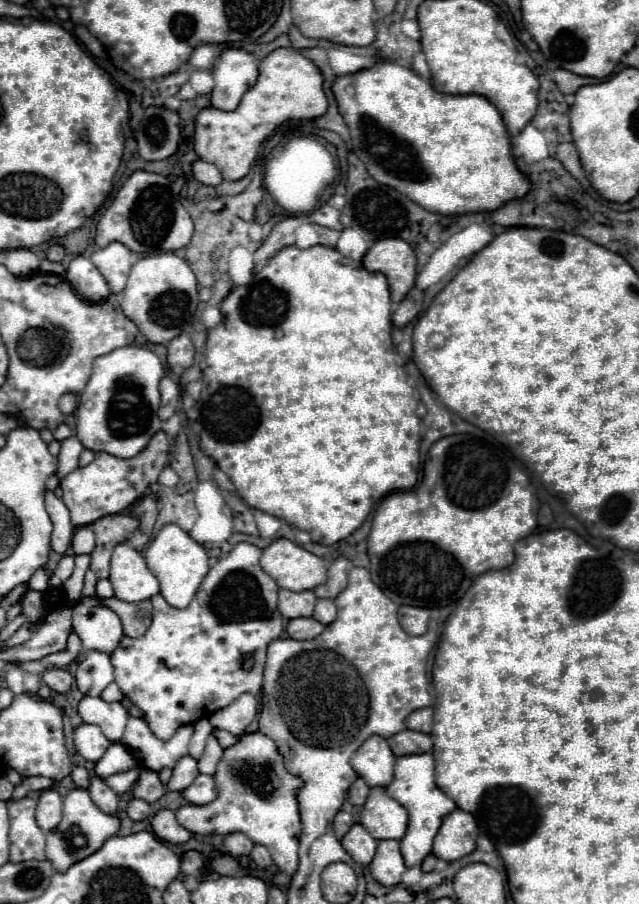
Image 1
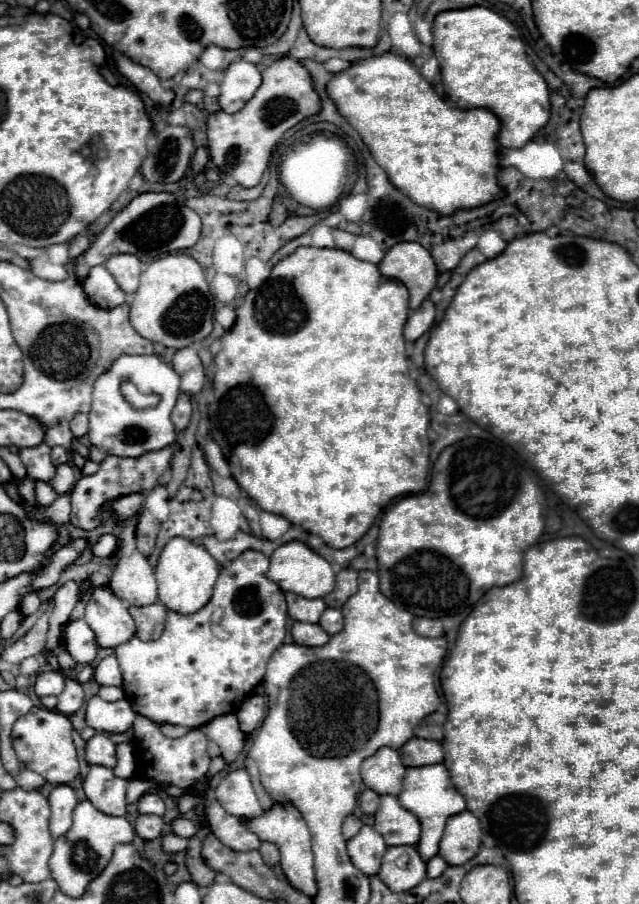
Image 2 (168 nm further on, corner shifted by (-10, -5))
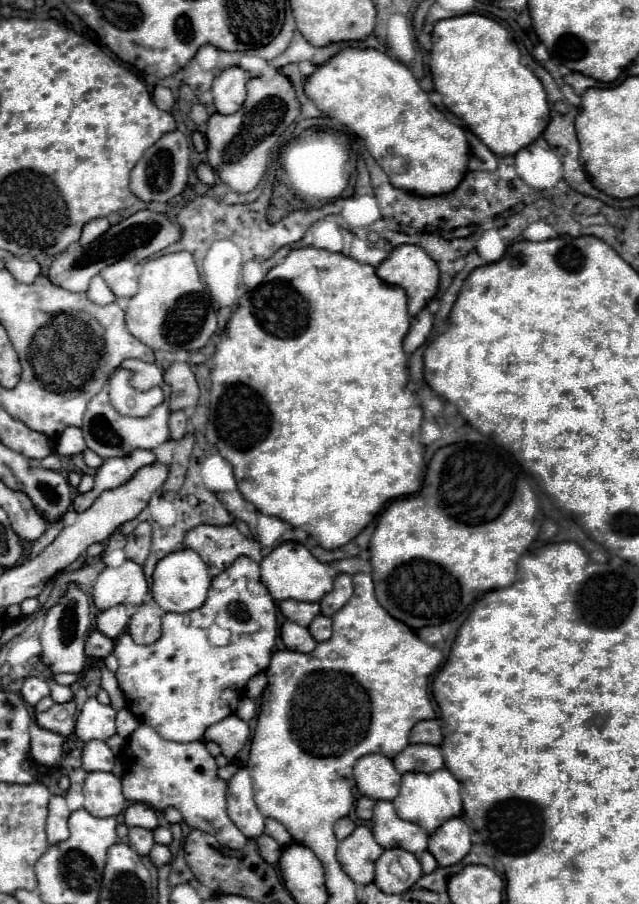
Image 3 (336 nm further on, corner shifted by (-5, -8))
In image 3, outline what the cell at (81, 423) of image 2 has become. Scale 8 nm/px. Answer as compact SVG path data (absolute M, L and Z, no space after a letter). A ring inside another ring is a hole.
M67 427L57 441L57 453L63 457L73 457L77 453L83 453L85 449L87 449L87 445L83 441L81 429L77 429L77 427Z

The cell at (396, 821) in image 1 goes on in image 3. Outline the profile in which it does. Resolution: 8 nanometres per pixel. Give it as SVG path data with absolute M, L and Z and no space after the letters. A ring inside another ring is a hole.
M377 801L373 809L373 837L383 849L401 847L411 853L421 853L427 849L427 831L411 821L397 817L389 801Z

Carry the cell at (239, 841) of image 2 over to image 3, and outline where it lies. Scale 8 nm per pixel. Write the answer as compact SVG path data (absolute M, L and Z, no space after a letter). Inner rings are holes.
M137 727L137 731L129 737L127 745L129 745L129 765L127 765L127 771L123 775L125 799L147 803L149 807L159 809L159 811L165 811L167 807L175 807L181 811L185 823L191 829L201 829L201 831L215 835L215 839L223 847L231 847L231 849L243 849L245 847L247 837L235 827L235 823L231 823L231 819L227 815L227 797L225 797L227 781L217 775L219 767L215 763L215 757L205 749L205 743L201 743L201 741L173 743L173 741L159 737L151 727Z

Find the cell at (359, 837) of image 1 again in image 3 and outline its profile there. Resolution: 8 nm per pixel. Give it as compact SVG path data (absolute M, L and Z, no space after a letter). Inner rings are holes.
M359 825L349 837L339 841L337 861L341 869L357 883L367 885L373 881L375 861L383 853L383 847L377 845L369 827Z

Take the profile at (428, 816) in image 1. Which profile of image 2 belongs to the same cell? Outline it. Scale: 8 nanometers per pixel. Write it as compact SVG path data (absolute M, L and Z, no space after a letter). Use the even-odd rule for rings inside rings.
M430 764L430 766L418 766L418 768L406 768L406 776L404 776L404 790L400 792L398 800L404 808L408 808L422 824L422 834L420 834L420 842L416 844L416 850L420 852L420 856L424 856L424 862L428 862L432 856L438 854L438 844L440 844L440 836L444 834L444 824L450 816L454 816L456 812L466 810L464 798L458 790L454 792L446 792L450 788L450 776L444 764Z

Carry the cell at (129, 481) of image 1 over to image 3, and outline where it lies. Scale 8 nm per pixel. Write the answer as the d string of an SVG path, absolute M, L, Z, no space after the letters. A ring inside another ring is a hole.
M133 451L131 455L119 457L119 459L107 459L95 475L95 487L85 493L85 495L77 495L73 507L75 511L87 511L91 507L91 503L109 489L115 489L123 483L127 483L137 469L149 465L155 461L155 455L151 451Z

